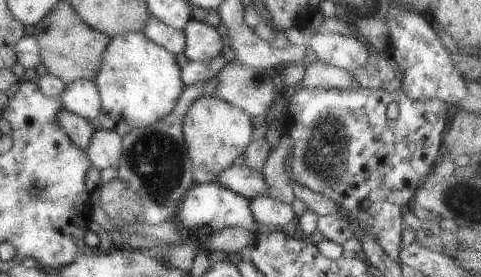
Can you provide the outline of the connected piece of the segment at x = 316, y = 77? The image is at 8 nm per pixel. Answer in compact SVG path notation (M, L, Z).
M317 60L304 65L305 75L296 89L328 89L344 88L352 90L360 87L360 84L352 78L352 73L341 68L328 65L322 60Z

